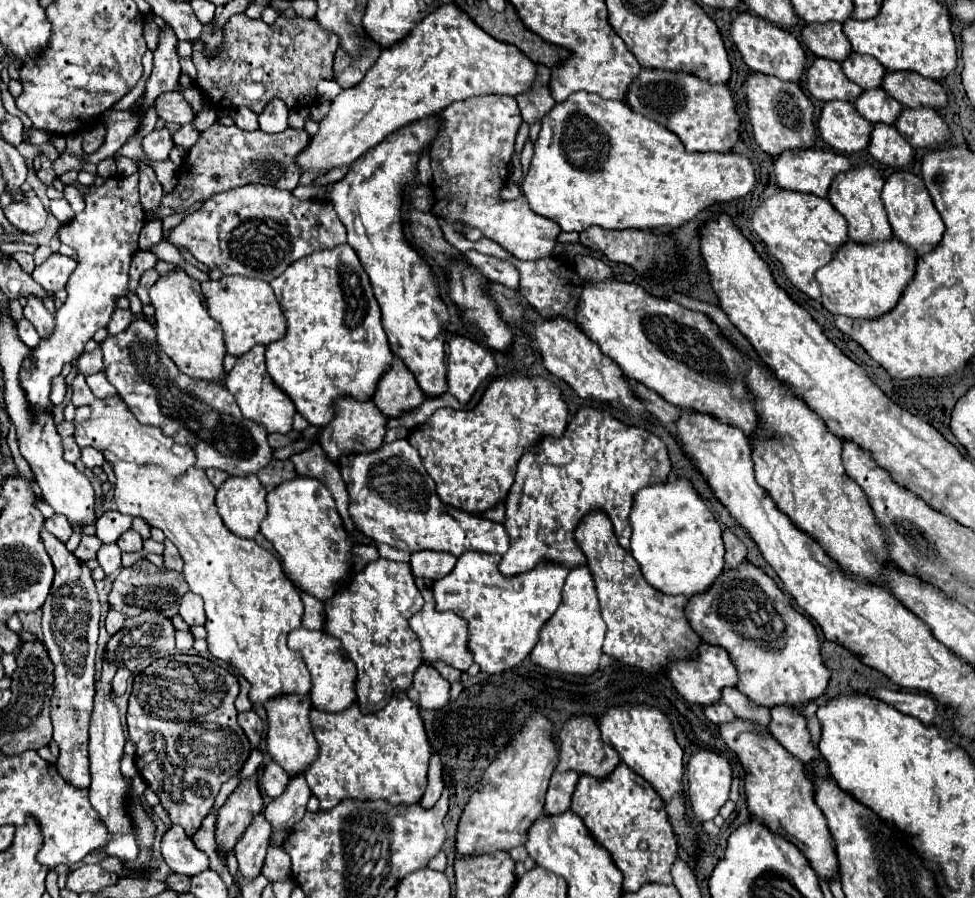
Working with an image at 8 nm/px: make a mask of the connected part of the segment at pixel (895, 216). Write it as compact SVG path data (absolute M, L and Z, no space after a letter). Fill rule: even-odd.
M905 170L893 172L885 180L885 186L883 186L883 192L881 192L881 200L885 204L893 234L899 240L903 240L907 246L911 246L917 254L925 254L933 246L937 246L937 242L943 236L945 226L943 226L943 220L939 216L939 212L935 210L935 206L931 202L931 196L929 196L923 180L917 174L905 172Z

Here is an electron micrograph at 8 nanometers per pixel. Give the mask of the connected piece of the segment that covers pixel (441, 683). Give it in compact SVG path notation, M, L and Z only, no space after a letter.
M419 666L415 670L413 688L419 692L419 706L423 710L439 710L449 702L451 684L433 666Z

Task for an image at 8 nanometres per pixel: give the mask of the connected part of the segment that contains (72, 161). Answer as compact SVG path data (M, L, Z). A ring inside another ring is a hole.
M61 154L55 162L53 162L53 170L57 176L61 176L67 170L81 170L81 160L77 160L75 156L69 154Z

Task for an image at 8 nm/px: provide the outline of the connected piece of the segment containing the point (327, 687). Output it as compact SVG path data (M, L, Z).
M297 628L289 634L287 638L289 648L297 650L303 656L303 662L311 674L313 690L311 690L311 702L317 710L325 712L341 712L347 706L353 704L355 700L355 680L357 680L357 670L353 662L349 662L341 642L337 638L329 636L323 630L307 630L307 628Z

